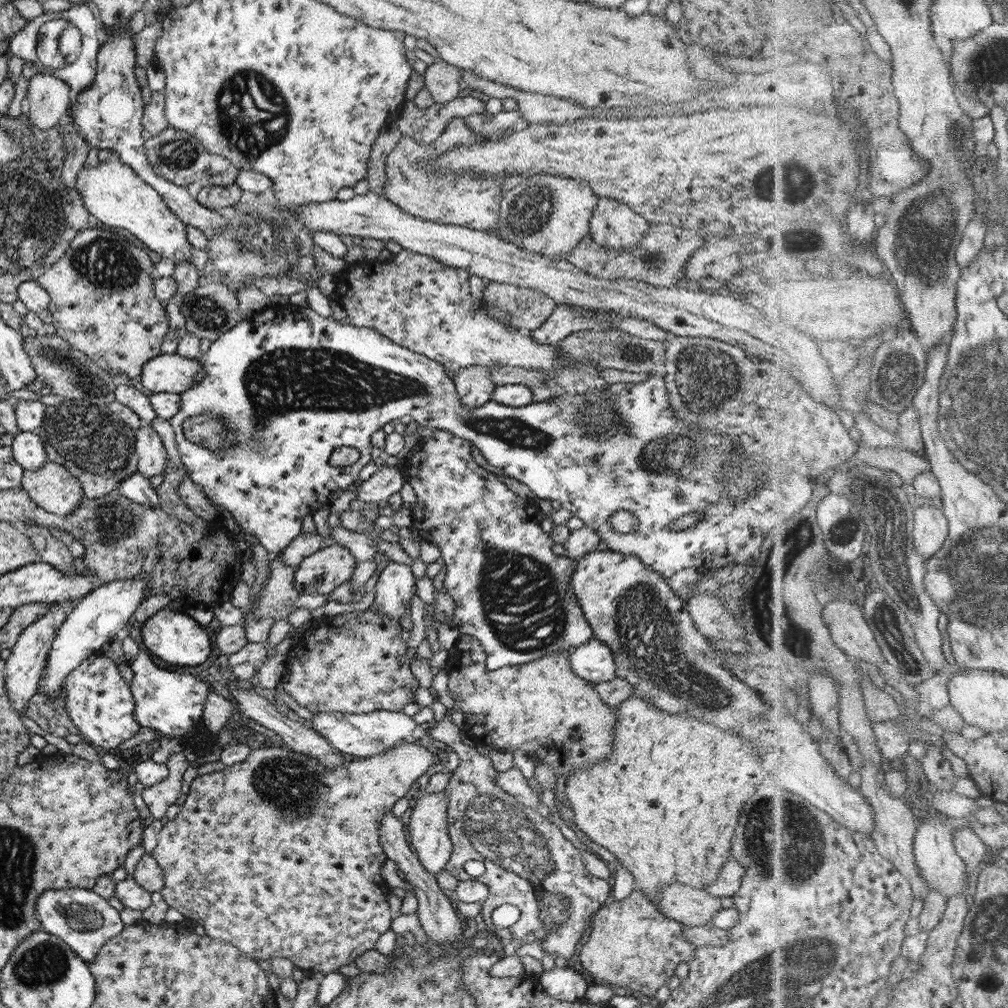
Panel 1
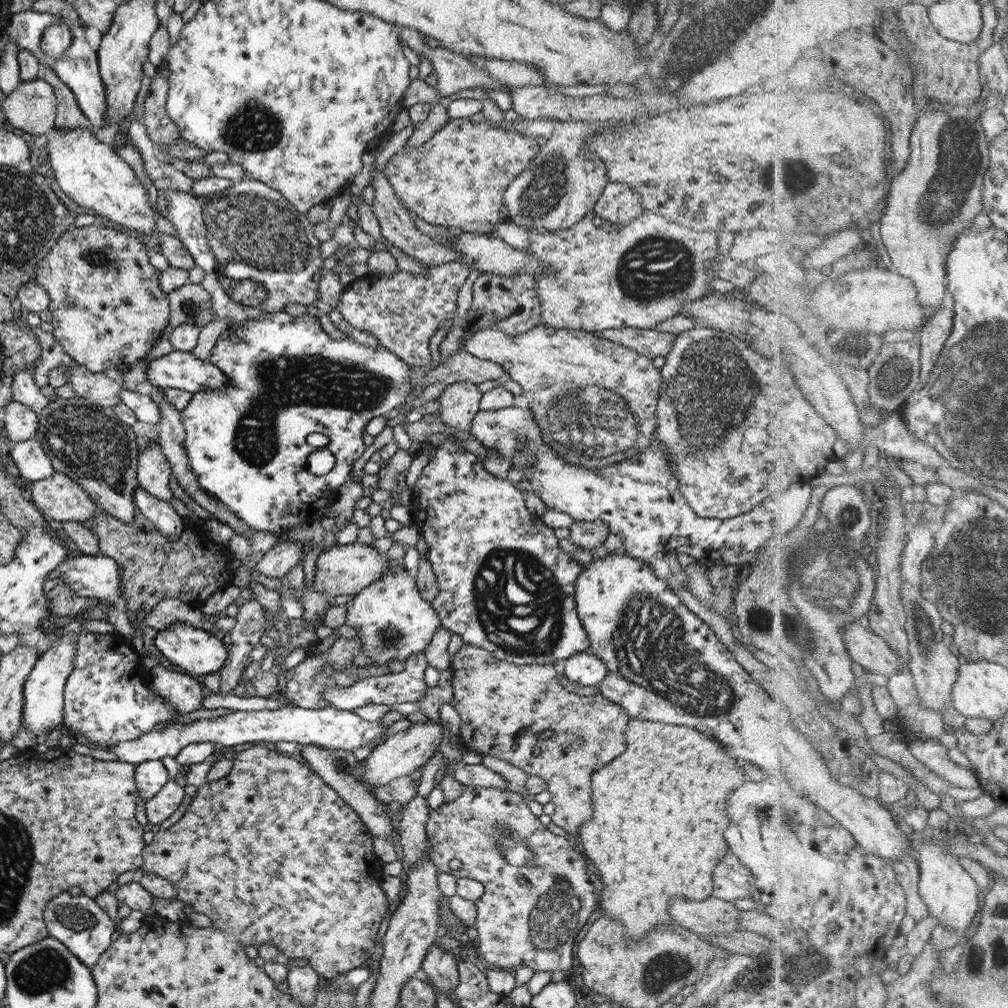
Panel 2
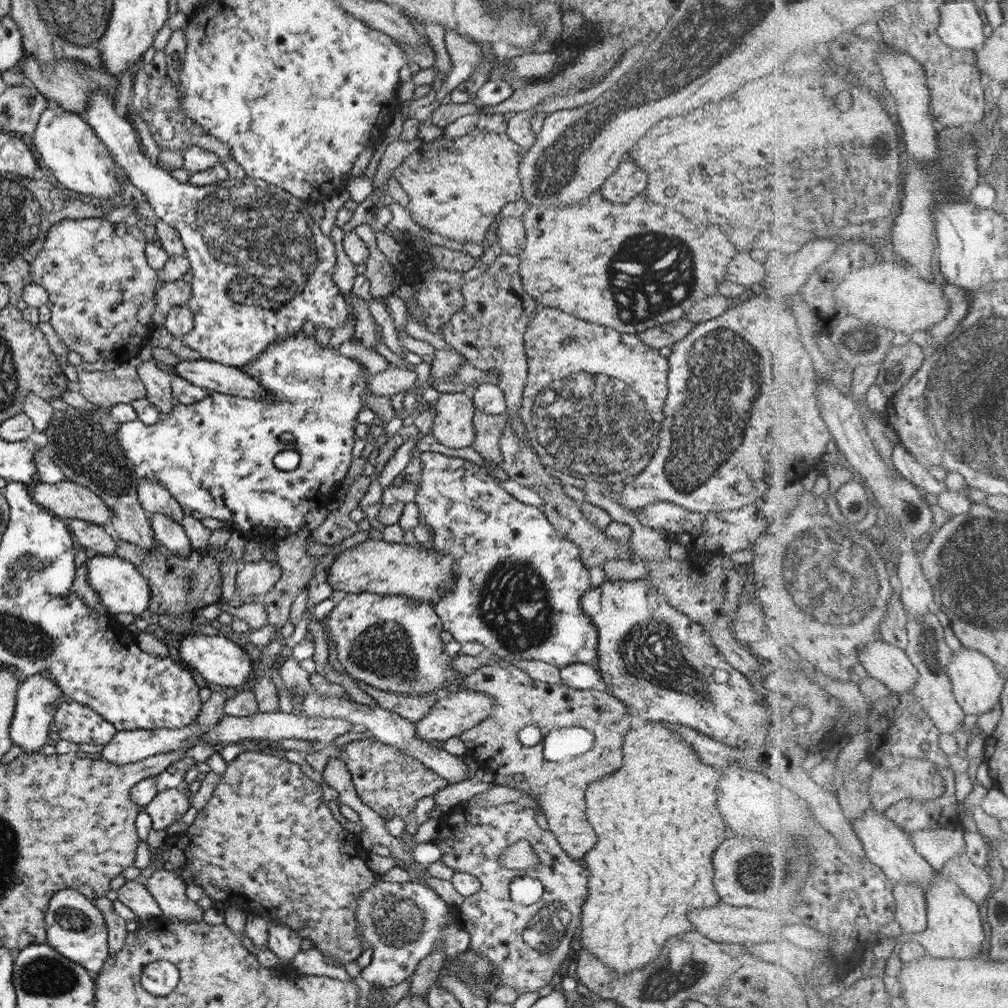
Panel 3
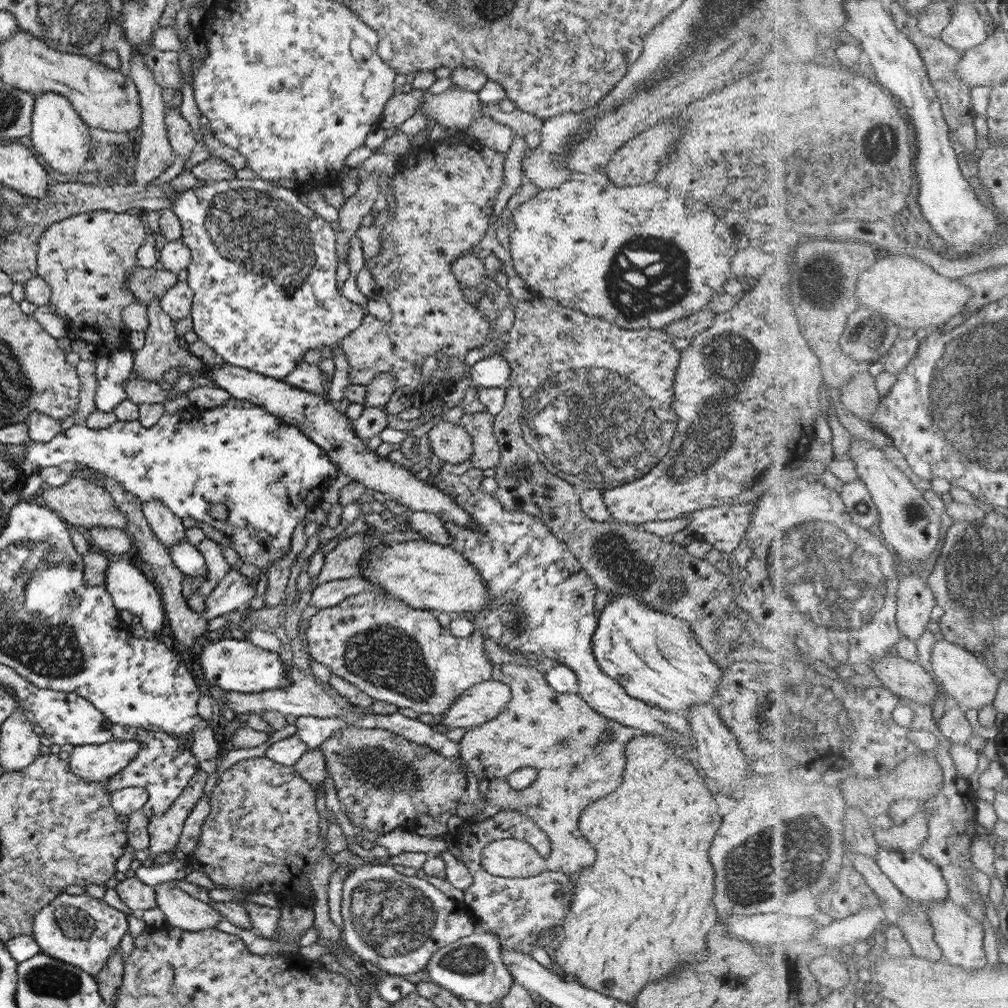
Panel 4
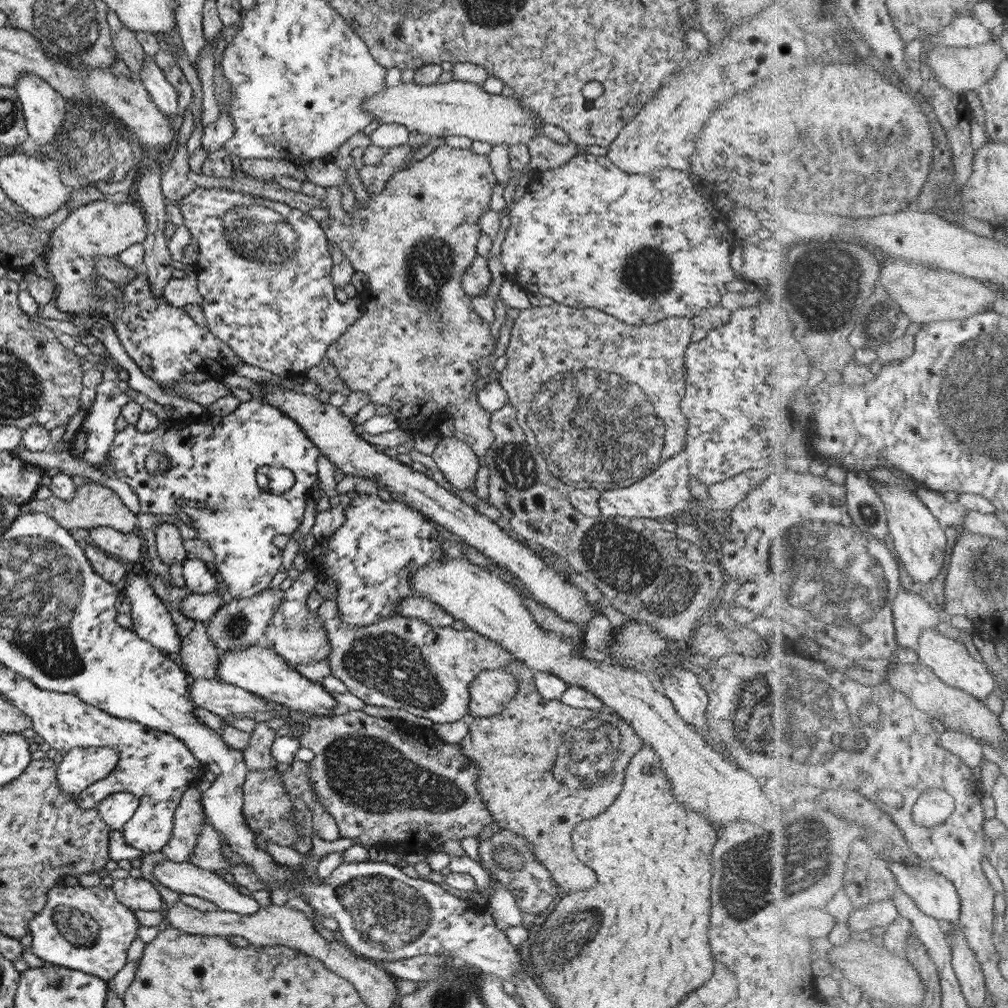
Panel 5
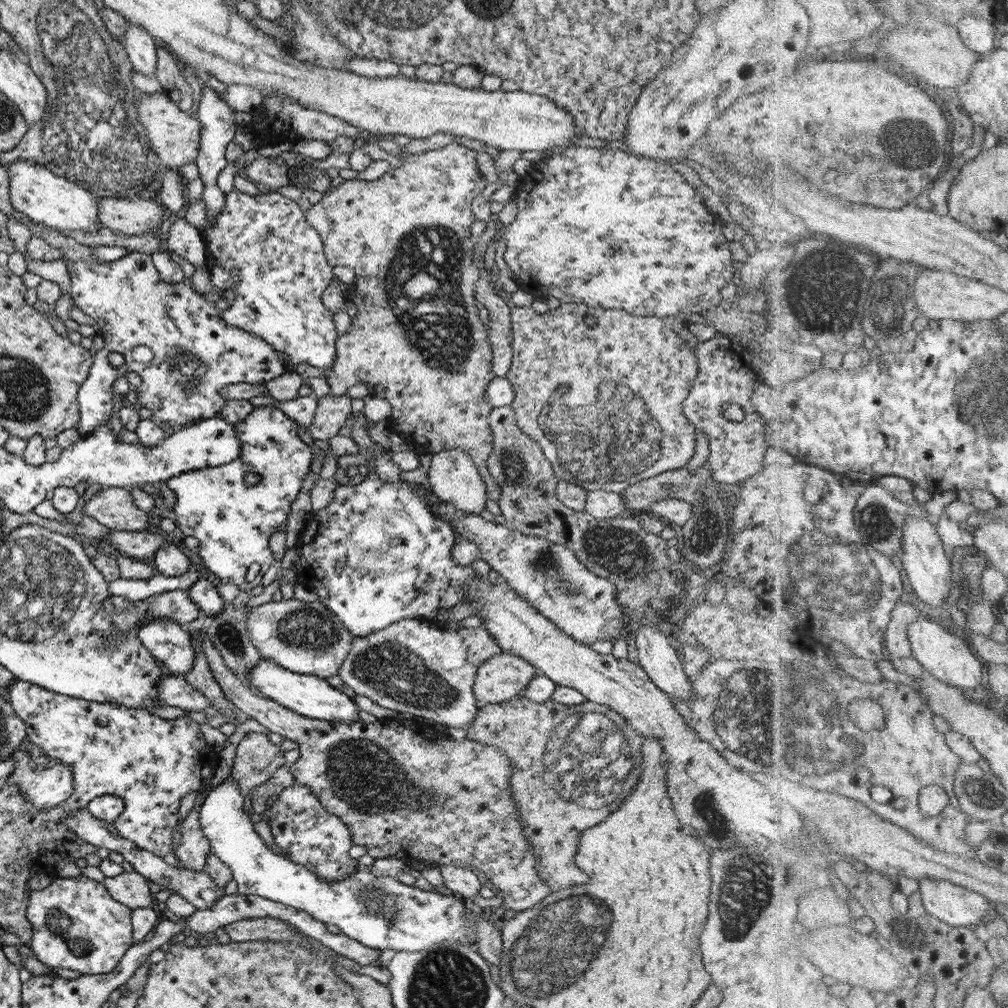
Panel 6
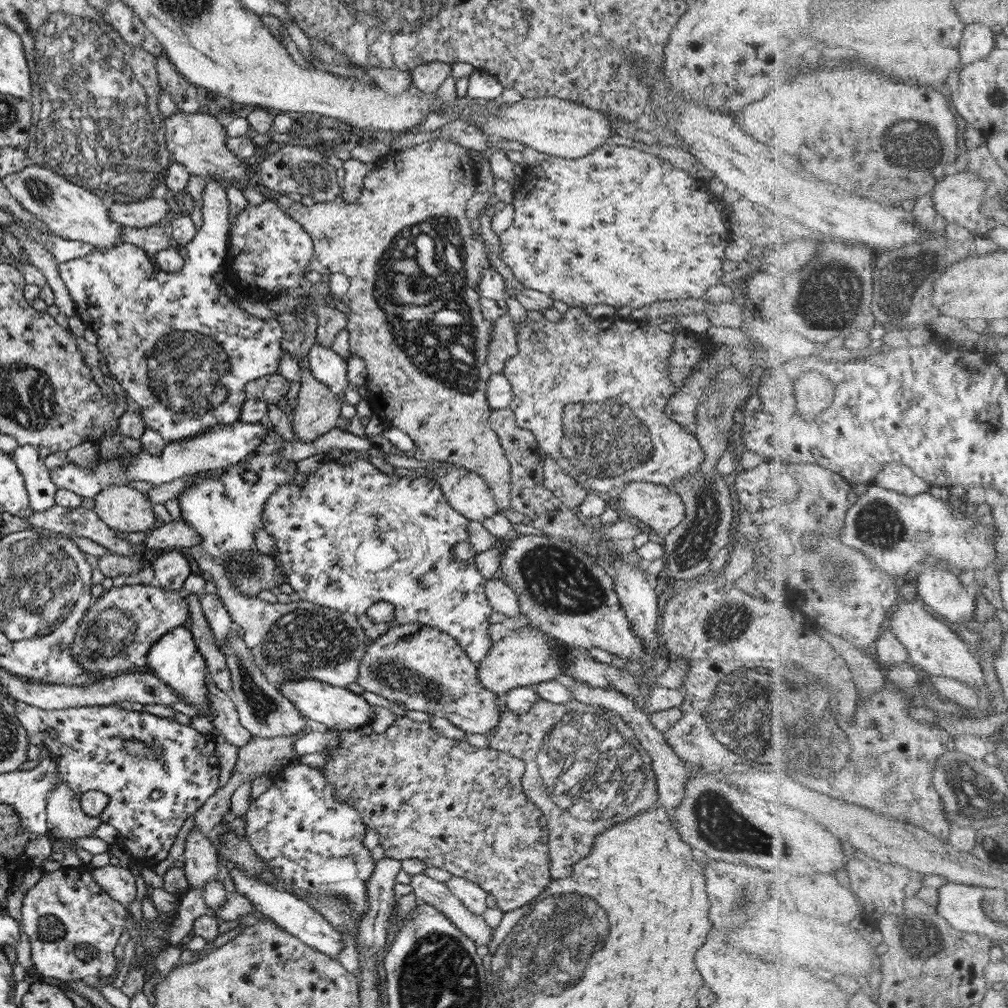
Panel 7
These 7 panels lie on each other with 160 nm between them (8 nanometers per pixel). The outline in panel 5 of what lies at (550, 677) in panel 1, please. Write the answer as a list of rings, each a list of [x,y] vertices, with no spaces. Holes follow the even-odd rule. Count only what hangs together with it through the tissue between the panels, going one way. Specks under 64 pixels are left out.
[[[509,656],[507,666],[501,670],[507,673],[513,673],[517,677],[517,690],[515,694],[508,700],[508,702],[501,707],[500,711],[493,716],[484,716],[481,718],[468,719],[467,734],[458,742],[460,748],[463,748],[464,755],[468,756],[475,764],[478,770],[476,776],[476,791],[480,794],[485,808],[488,810],[493,822],[498,825],[499,829],[507,829],[515,834],[521,836],[530,844],[531,850],[546,871],[550,874],[550,879],[558,888],[558,892],[569,894],[573,891],[583,890],[592,887],[596,883],[596,874],[588,867],[585,866],[574,855],[571,849],[571,831],[576,824],[585,820],[591,820],[593,816],[601,814],[615,800],[619,794],[624,779],[624,770],[629,762],[629,759],[642,747],[642,740],[634,733],[634,730],[627,724],[625,720],[619,718],[617,714],[611,710],[600,708],[599,710],[578,709],[563,704],[559,699],[545,700],[536,689],[533,683],[533,674],[523,662],[519,662],[517,658]]]

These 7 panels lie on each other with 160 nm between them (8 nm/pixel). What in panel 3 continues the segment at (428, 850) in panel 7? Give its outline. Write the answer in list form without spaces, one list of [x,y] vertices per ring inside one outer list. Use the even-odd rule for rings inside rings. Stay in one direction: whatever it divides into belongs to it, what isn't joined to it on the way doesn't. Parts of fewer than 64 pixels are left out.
[[[373,736],[348,742],[338,758],[350,772],[358,798],[383,820],[389,820],[393,816],[401,819],[409,816],[409,811],[414,810],[416,800],[433,796],[437,790],[450,784],[407,753],[377,741]]]

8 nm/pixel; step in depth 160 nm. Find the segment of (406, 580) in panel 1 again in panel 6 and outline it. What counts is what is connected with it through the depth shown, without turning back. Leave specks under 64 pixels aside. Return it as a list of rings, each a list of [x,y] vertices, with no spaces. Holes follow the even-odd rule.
[[[401,619],[377,632],[364,637],[353,637],[351,648],[343,659],[339,669],[339,679],[356,695],[365,695],[375,704],[395,710],[407,712],[413,717],[428,719],[447,727],[462,727],[470,723],[477,714],[480,704],[472,693],[477,668],[491,656],[500,653],[500,648],[485,630],[485,627],[461,627],[453,629],[435,620]]]

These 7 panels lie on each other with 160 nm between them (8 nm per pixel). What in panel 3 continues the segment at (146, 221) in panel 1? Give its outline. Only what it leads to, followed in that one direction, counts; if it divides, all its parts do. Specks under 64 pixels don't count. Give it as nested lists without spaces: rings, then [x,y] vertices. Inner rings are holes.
[[[45,108],[33,130],[32,143],[39,152],[41,162],[51,170],[59,185],[75,194],[83,194],[97,200],[115,199],[121,189],[122,173],[117,168],[105,145],[80,115],[56,108]]]

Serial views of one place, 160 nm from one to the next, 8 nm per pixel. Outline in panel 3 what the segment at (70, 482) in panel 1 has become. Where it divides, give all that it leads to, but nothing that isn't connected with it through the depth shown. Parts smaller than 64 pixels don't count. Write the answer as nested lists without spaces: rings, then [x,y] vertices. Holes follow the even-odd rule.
[[[65,480],[55,484],[37,483],[31,499],[43,511],[60,520],[84,520],[101,526],[109,523],[110,510],[107,505],[88,488],[77,483]]]

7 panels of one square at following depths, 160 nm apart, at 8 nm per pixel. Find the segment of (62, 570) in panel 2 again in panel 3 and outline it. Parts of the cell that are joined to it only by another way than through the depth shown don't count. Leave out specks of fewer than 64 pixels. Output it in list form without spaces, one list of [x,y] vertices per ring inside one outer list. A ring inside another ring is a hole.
[[[97,555],[86,560],[87,582],[89,587],[98,595],[98,600],[106,608],[109,614],[138,615],[147,610],[149,604],[149,587],[146,580],[129,563],[115,555]]]

